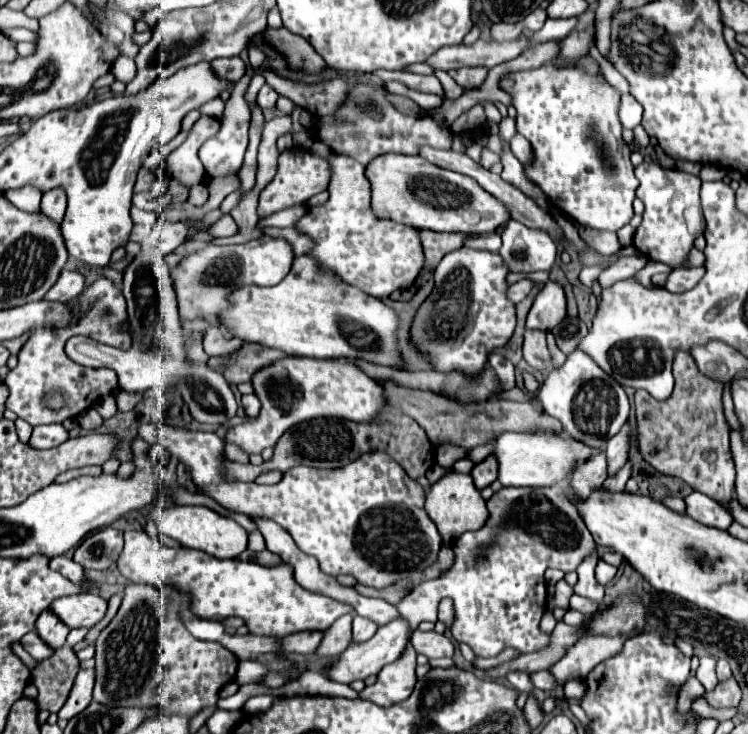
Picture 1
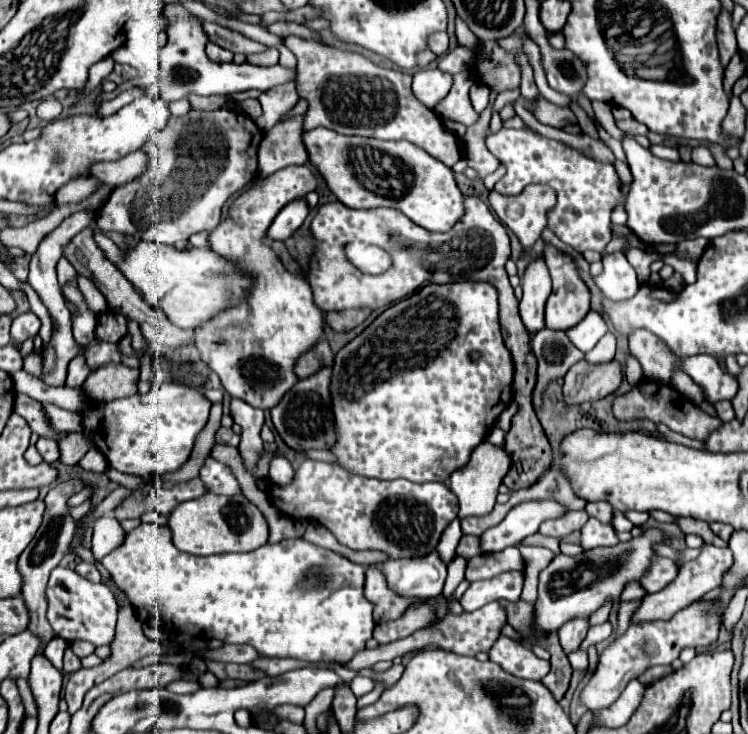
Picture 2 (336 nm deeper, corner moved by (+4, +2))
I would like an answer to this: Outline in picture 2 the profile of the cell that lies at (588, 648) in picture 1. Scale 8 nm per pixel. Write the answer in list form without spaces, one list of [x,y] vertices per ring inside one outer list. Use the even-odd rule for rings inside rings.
[[[702,546],[702,554],[696,560],[684,562],[682,570],[678,572],[678,576],[670,582],[670,586],[666,586],[662,592],[656,594],[648,594],[642,598],[640,608],[634,612],[632,616],[632,624],[642,624],[642,622],[654,622],[654,620],[668,620],[672,618],[678,610],[686,608],[688,604],[692,604],[696,598],[700,598],[702,594],[718,588],[722,584],[722,574],[732,566],[732,554],[730,548],[716,548],[716,546]]]

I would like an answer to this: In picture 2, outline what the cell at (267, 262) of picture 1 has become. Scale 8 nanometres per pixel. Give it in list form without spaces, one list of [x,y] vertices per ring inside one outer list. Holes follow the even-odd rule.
[[[294,200],[290,204],[286,204],[278,216],[274,218],[274,222],[270,224],[268,232],[266,232],[266,240],[274,242],[274,240],[286,240],[290,238],[304,222],[304,218],[308,216],[308,206],[306,200]]]

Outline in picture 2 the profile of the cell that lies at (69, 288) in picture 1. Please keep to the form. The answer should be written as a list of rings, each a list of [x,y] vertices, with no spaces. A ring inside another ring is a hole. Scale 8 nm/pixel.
[[[30,310],[30,312],[24,312],[12,320],[10,336],[18,342],[24,342],[26,338],[36,336],[38,330],[40,330],[40,318]]]

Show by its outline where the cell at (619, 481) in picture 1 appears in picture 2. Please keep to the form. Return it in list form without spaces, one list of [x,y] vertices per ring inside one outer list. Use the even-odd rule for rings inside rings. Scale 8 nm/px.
[[[592,516],[584,524],[584,528],[582,528],[582,546],[586,550],[598,548],[598,546],[614,546],[618,542],[620,540],[618,540],[618,536],[616,536],[616,532],[614,532],[614,528],[612,528],[610,522],[604,524],[604,522],[600,522],[598,518]]]

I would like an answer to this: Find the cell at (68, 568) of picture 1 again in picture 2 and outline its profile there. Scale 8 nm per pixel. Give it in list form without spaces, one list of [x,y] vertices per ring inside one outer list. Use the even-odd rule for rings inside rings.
[[[54,568],[48,582],[48,622],[52,630],[62,636],[66,642],[72,640],[88,640],[94,646],[110,644],[114,638],[114,626],[116,626],[116,600],[108,586],[102,582],[90,582],[76,574],[70,568]]]

